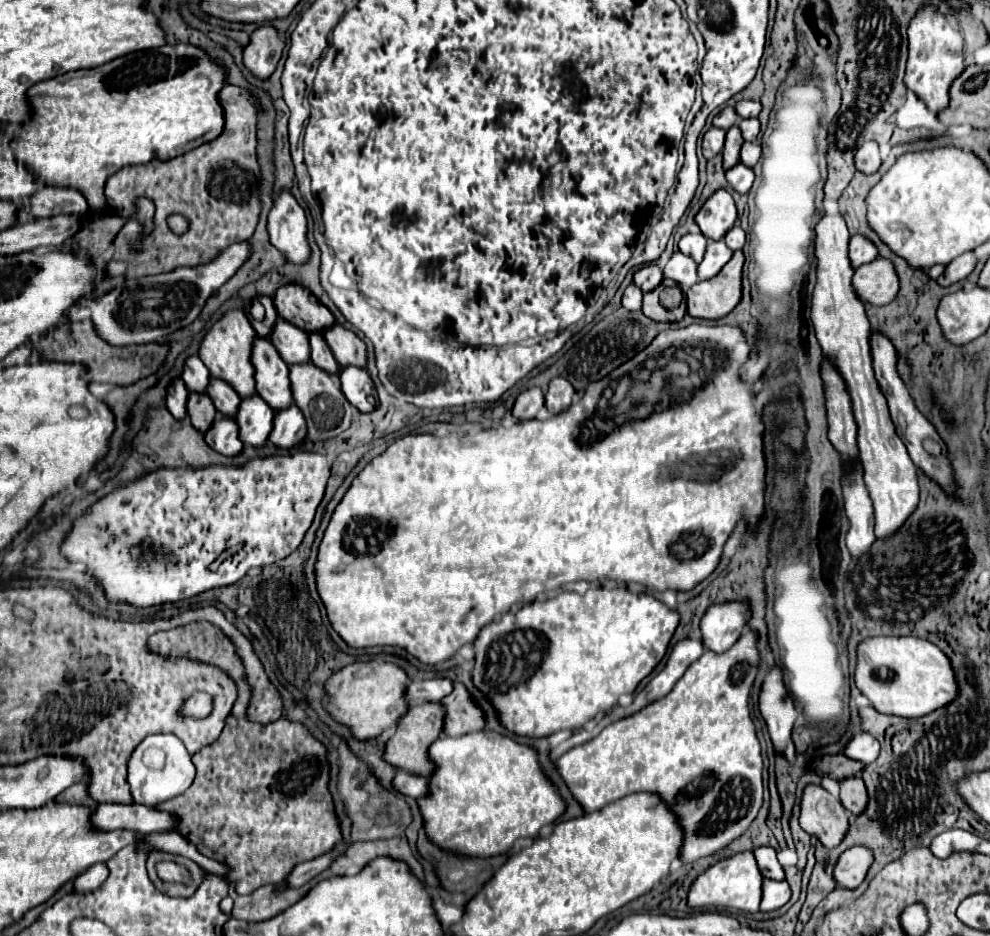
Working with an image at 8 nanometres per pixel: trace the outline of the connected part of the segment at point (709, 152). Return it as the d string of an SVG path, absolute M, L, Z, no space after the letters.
M709 128L703 134L703 144L701 144L703 146L703 156L707 160L715 158L721 152L723 142L725 142L725 130L721 130L721 128Z

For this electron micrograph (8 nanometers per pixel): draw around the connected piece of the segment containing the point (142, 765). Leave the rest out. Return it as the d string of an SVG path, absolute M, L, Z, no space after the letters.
M153 734L147 736L134 750L129 760L129 784L137 804L157 806L183 794L195 778L195 766L183 742L175 734Z

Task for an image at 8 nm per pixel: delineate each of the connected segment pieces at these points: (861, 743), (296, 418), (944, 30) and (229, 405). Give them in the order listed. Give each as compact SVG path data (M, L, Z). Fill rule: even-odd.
M855 732L853 738L845 744L843 754L851 760L861 762L861 764L869 764L879 754L879 742L867 732Z
M291 404L285 410L277 410L273 418L273 430L269 440L279 448L293 448L295 444L303 442L307 436L307 426L301 410Z
M925 6L909 24L909 60L905 70L905 88L911 90L935 116L949 106L949 88L965 70L963 36L945 22L945 16L935 6Z
M209 378L207 394L211 396L211 400L213 400L219 414L231 416L231 418L237 414L237 406L241 404L241 398L229 382L223 382L219 378Z

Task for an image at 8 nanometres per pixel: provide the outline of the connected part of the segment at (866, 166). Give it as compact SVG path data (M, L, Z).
M865 142L855 152L855 170L863 174L875 174L881 166L881 154L877 142Z

